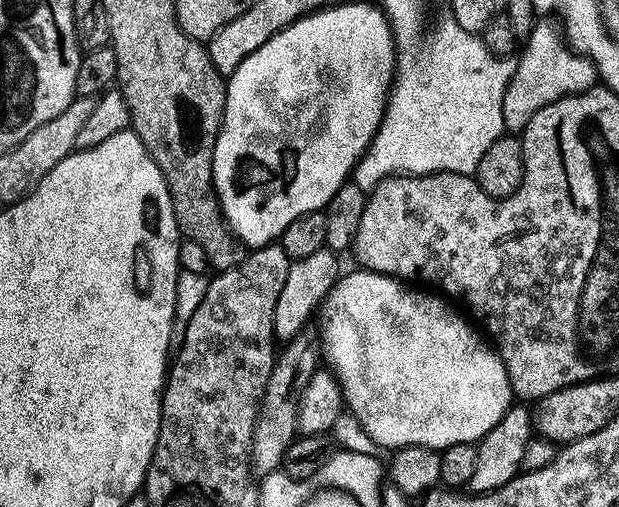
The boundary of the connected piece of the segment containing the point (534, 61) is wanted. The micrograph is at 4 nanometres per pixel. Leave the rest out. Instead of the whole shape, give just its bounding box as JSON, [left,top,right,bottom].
[502,18,598,132]

